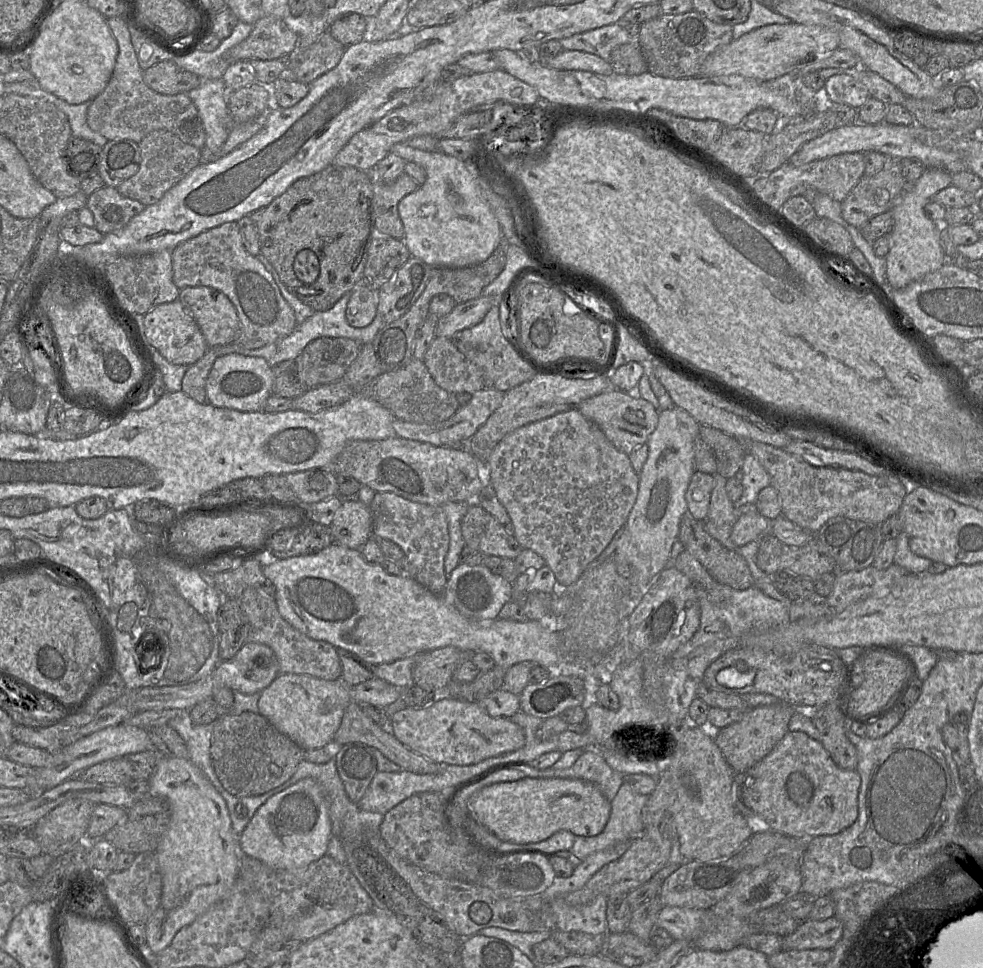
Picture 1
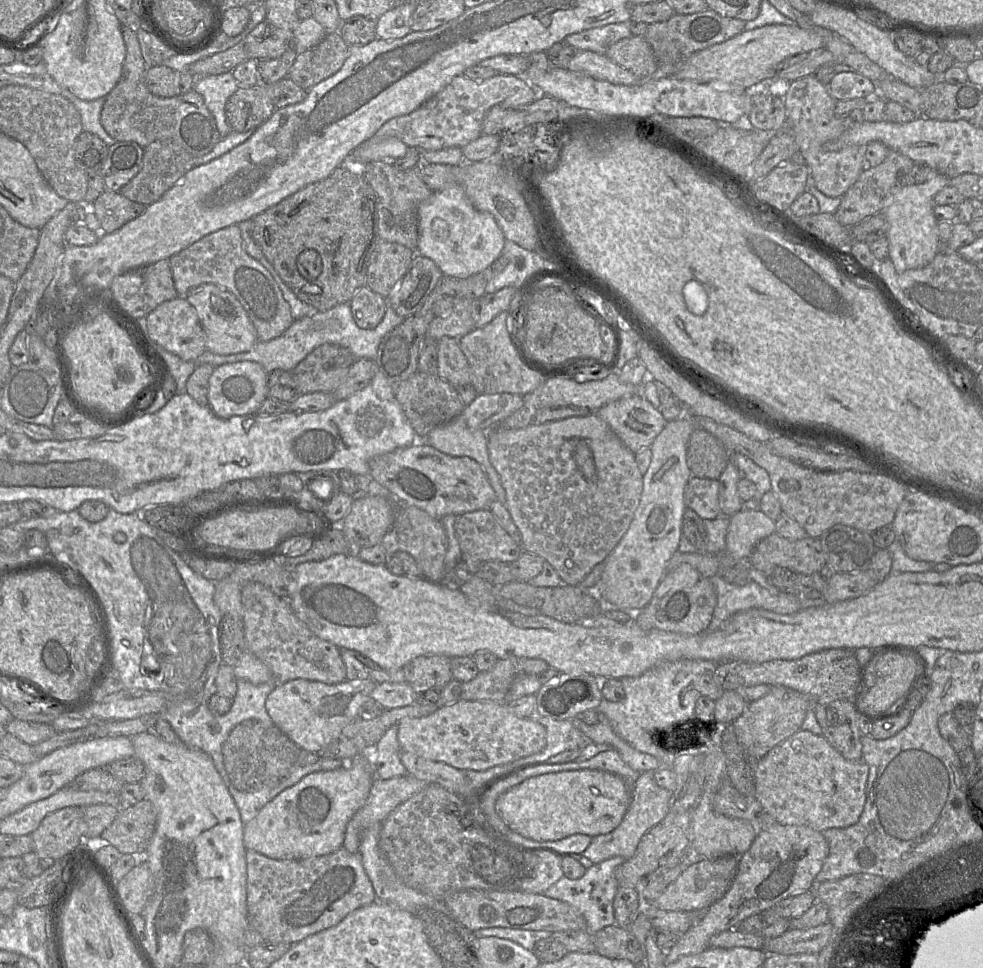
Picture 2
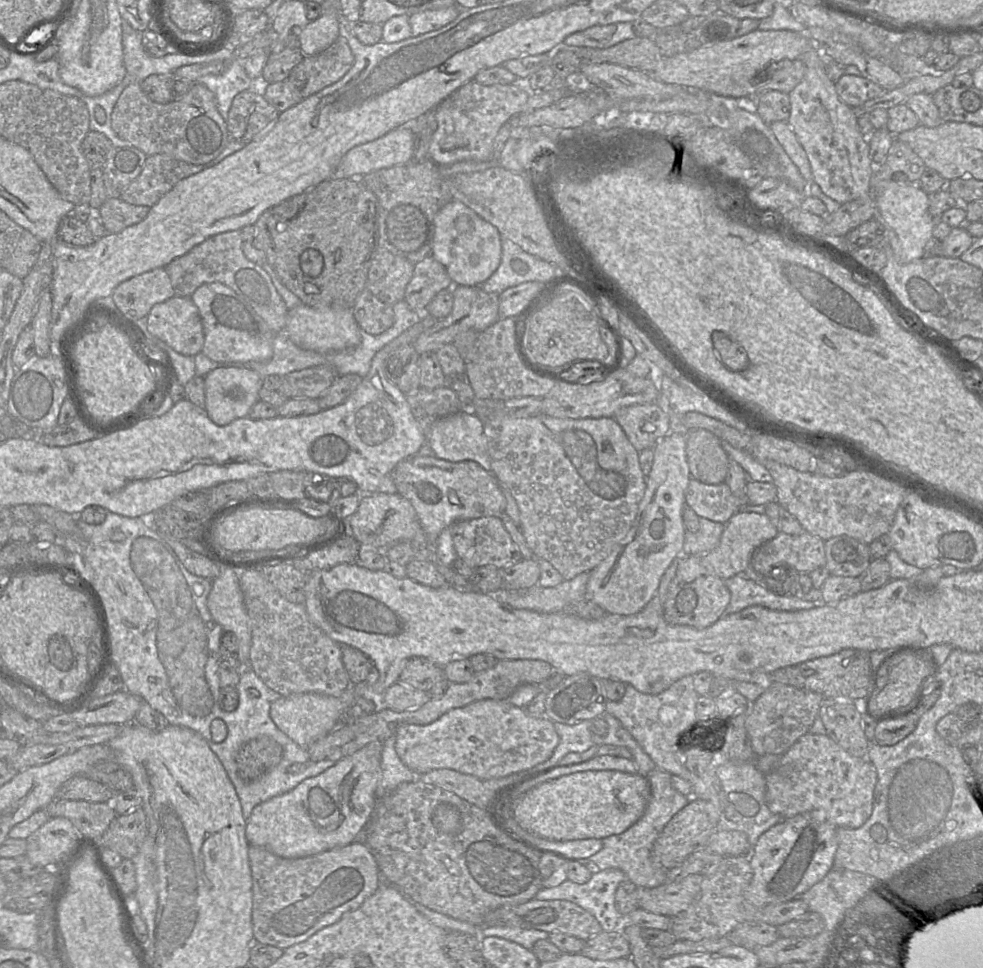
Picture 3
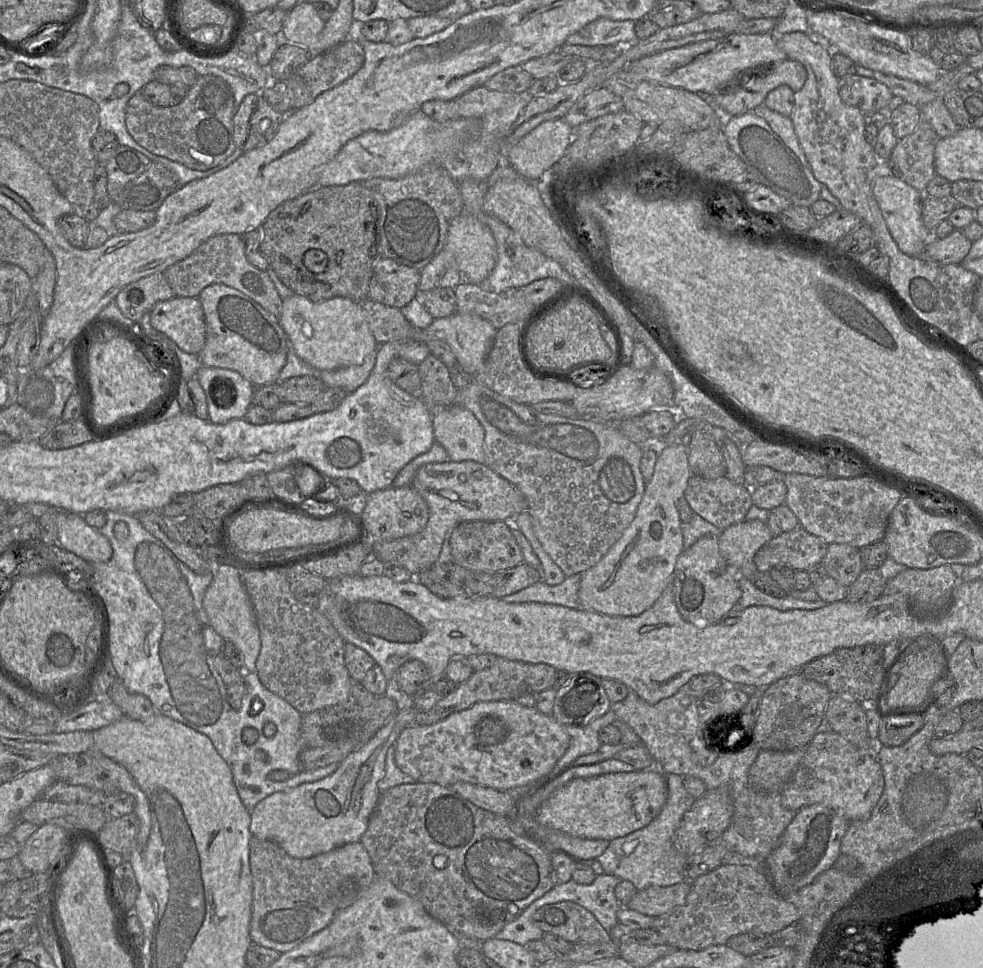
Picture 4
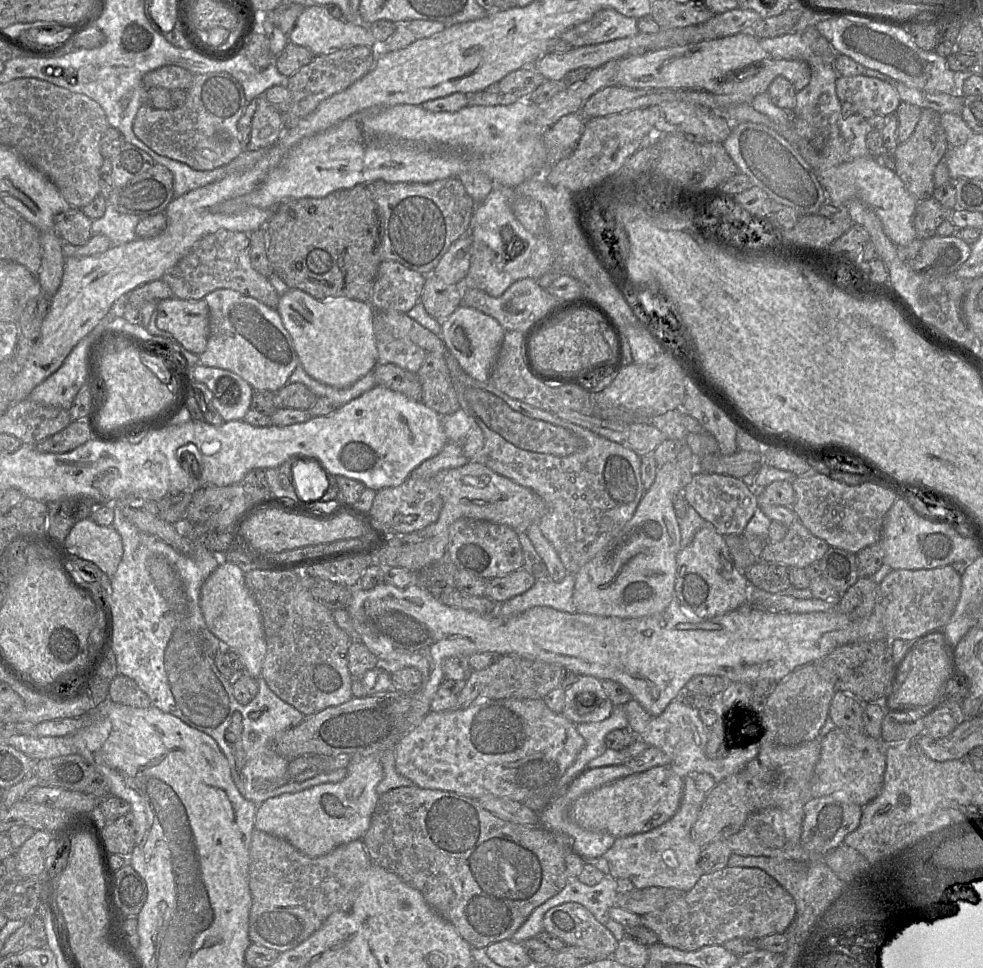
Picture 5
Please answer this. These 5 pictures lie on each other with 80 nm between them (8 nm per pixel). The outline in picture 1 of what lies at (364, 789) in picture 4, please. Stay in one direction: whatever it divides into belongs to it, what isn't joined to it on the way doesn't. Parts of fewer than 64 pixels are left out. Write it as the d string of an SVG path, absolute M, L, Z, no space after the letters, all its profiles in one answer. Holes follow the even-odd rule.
M303 778L258 808L240 835L240 851L272 868L304 868L327 854L331 827L327 801L321 788L314 779Z

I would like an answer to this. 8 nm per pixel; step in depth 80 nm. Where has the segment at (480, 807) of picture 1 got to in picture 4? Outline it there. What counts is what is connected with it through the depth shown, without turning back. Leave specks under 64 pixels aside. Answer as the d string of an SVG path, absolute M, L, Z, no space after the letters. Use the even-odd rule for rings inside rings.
M658 768L576 778L541 804L537 820L572 836L610 841L648 825L659 814L666 798L665 773Z

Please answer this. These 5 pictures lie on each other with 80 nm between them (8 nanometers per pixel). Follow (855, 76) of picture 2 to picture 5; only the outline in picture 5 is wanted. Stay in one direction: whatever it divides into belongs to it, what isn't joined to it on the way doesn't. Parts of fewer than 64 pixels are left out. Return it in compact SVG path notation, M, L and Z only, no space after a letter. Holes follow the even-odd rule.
M866 75L838 76L836 94L842 103L845 114L859 114L865 119L895 114L901 103L897 91L890 83Z

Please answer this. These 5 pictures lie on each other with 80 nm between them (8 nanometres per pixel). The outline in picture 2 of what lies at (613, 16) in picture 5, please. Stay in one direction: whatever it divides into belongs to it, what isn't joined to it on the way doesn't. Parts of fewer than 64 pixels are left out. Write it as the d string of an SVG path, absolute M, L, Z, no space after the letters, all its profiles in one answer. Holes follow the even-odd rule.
M614 23L568 35L564 41L577 51L591 51L605 55L616 42L631 36L628 23Z

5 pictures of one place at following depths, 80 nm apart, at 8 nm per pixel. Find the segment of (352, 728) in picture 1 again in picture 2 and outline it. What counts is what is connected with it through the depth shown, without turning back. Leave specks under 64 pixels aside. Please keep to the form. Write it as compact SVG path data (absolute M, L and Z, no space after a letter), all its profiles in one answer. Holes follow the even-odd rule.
M403 750L400 752L400 758L409 775L428 783L438 784L464 799L468 798L475 802L484 795L489 783L503 780L513 772L524 768L519 767L508 772L493 774L486 777L486 781L482 785L473 788L472 781L465 774L465 770L456 769L445 763L427 760Z

